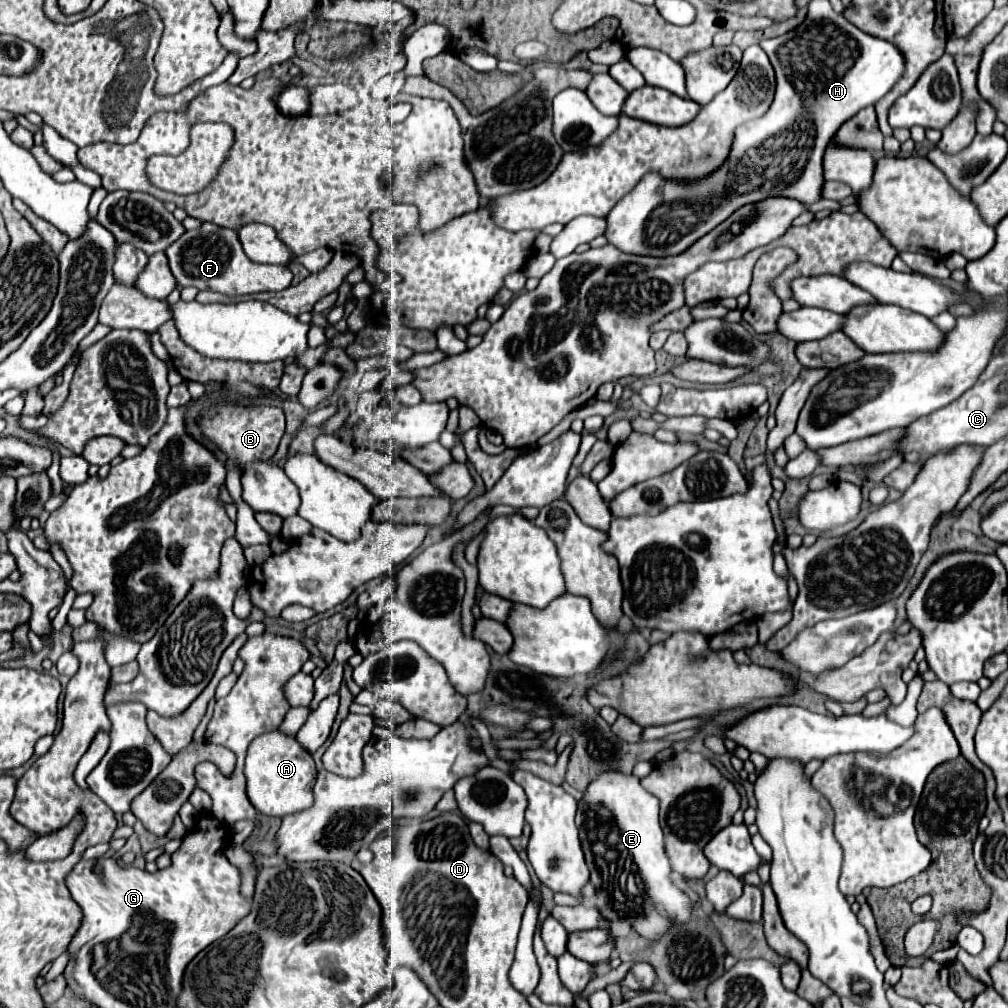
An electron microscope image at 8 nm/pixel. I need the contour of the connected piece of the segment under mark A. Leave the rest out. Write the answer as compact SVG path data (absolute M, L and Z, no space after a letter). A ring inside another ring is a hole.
M278 730L258 736L246 756L246 796L262 816L284 818L294 812L304 812L314 804L312 786L316 780L316 766L312 756L296 742Z

